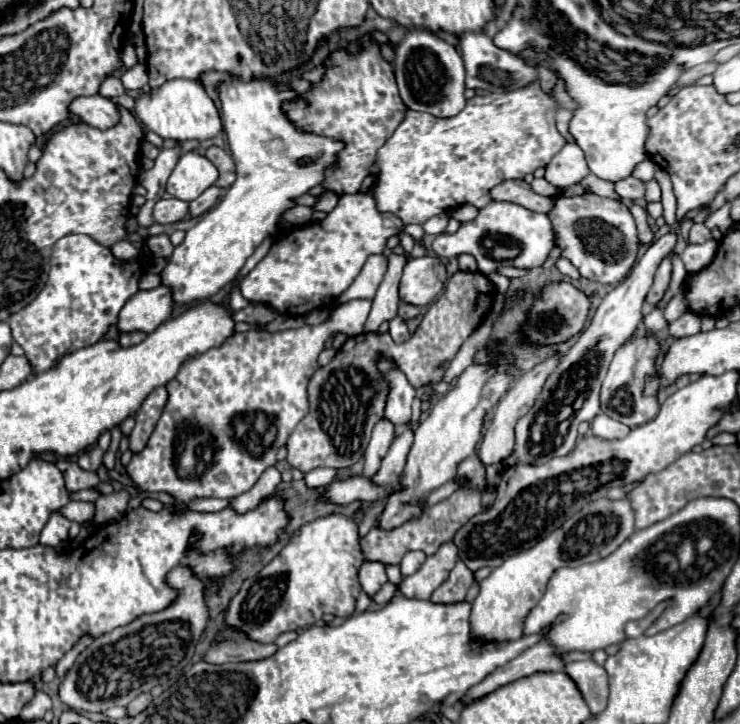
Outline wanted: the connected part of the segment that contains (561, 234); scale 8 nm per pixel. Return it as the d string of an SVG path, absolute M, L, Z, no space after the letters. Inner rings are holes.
M596 194L574 198L562 196L556 200L554 212L550 212L548 216L558 236L556 246L560 246L562 256L580 270L582 278L600 284L618 284L628 276L630 268L636 262L640 242L636 236L634 218L620 200L602 198Z

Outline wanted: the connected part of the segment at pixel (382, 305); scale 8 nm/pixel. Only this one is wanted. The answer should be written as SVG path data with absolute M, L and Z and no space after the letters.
M406 254L388 256L388 262L390 262L388 272L386 272L386 276L384 276L374 300L372 300L372 310L366 320L366 328L364 328L366 332L376 332L382 322L390 322L392 318L396 318L398 306L400 306L398 284L400 284L400 276L402 276L406 260L408 260Z

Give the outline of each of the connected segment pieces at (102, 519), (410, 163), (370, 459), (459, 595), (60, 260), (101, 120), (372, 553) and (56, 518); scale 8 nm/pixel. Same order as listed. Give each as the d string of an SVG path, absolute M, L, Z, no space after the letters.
M122 488L118 492L112 492L108 496L100 496L96 500L96 524L108 524L118 520L118 516L122 516L128 510L128 490Z
M540 80L508 92L492 92L466 100L462 112L452 118L436 118L428 112L408 110L392 138L378 150L380 174L372 188L380 212L394 212L404 224L424 224L428 218L452 212L456 206L472 204L484 208L492 202L490 190L504 180L518 180L546 166L562 150L566 138L556 128L556 102L542 92Z
M388 418L378 420L378 424L372 430L372 438L366 448L366 454L364 454L364 458L366 458L364 476L366 478L370 478L378 470L378 464L380 464L382 456L386 456L392 440L394 440L394 424Z
M450 574L448 580L444 580L432 594L432 602L440 604L450 604L450 602L460 602L464 600L468 588L474 582L474 574Z
M82 234L58 240L50 264L48 282L34 304L28 304L8 320L14 340L24 348L34 372L52 368L74 348L96 344L108 332L110 324L116 324L126 300L138 292L138 280L146 268L144 262L120 264L108 248Z
M96 94L96 96L78 96L70 102L68 110L78 116L82 122L106 130L118 122L118 110L116 104L108 98Z
M442 500L442 502L426 508L426 512L418 520L410 520L410 522L406 522L400 528L394 528L390 532L380 530L380 528L372 528L360 540L360 550L364 554L364 560L382 562L384 566L400 564L402 556L410 550L422 550L426 556L430 556L440 548L440 544L450 542L454 538L454 532L458 528L462 528L462 524L466 524L466 520L470 520L470 516L476 516L480 510L482 510L480 500Z
M59 511L51 514L42 534L40 542L44 546L58 546L58 542L68 540L71 521L65 518Z

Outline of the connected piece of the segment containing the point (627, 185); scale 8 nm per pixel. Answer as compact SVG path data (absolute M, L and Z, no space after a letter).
M632 176L614 182L614 192L620 196L622 202L626 200L640 200L644 198L644 184L640 180L634 180Z

